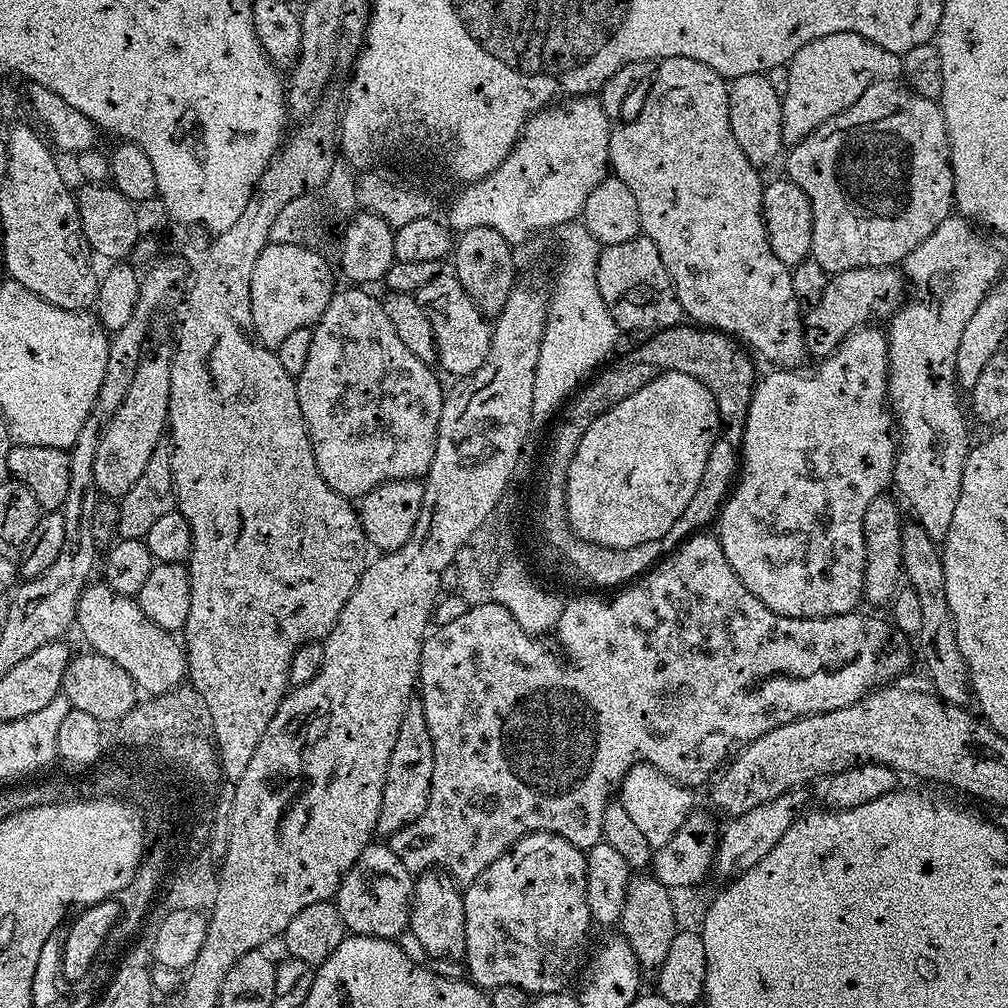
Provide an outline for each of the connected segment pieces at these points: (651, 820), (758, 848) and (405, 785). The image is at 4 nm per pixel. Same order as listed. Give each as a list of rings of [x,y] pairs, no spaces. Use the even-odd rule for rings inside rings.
[[[636,764],[625,774],[618,785],[618,803],[626,808],[653,850],[666,846],[670,838],[684,825],[693,807],[692,796],[685,785],[671,780],[653,764]],[[689,807],[689,808],[688,808]]]
[[[793,790],[783,792],[778,798],[774,798],[765,804],[754,806],[754,810],[746,810],[746,814],[738,814],[727,821],[724,829],[719,829],[716,841],[716,851],[712,857],[711,875],[717,876],[720,882],[731,882],[741,876],[750,866],[757,864],[786,834],[786,830],[792,828],[792,823],[798,819],[796,808],[803,809],[803,791]]]
[[[418,698],[408,703],[402,722],[398,726],[398,742],[390,750],[386,766],[386,782],[382,786],[382,802],[376,823],[375,835],[391,838],[398,830],[414,822],[426,810],[430,802],[430,786],[434,778],[434,742],[430,738],[430,726],[426,726],[426,714]]]

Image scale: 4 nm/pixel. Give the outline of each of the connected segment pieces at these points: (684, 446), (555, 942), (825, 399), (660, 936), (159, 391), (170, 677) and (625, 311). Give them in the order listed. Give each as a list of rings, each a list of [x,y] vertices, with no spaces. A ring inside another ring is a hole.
[[[661,371],[659,374],[653,375],[652,380],[646,382],[646,386],[642,386],[642,390],[634,390],[634,394],[630,394],[630,398],[622,398],[622,402],[618,402],[614,406],[610,406],[602,414],[598,414],[598,418],[594,418],[594,422],[590,422],[590,426],[586,426],[586,430],[578,442],[578,450],[574,454],[566,474],[564,510],[568,517],[568,527],[580,539],[591,540],[593,544],[600,544],[602,547],[632,547],[638,546],[642,542],[662,538],[670,530],[670,526],[673,526],[674,522],[677,521],[678,516],[682,514],[691,500],[697,499],[702,474],[706,470],[710,450],[718,439],[716,431],[719,430],[720,426],[722,427],[722,419],[719,410],[716,409],[715,400],[711,396],[710,390],[698,378],[691,377],[689,374],[669,371]]]
[[[530,832],[527,836],[516,841],[513,848],[507,848],[494,862],[474,878],[474,882],[463,889],[464,898],[464,925],[466,926],[466,950],[463,962],[466,965],[467,975],[476,987],[491,990],[507,983],[518,986],[529,994],[543,994],[563,992],[569,986],[568,979],[575,977],[581,971],[582,961],[585,959],[584,947],[588,944],[588,931],[594,928],[594,921],[590,914],[590,906],[586,902],[586,862],[587,855],[578,846],[574,846],[566,838],[553,832]]]
[[[865,326],[856,329],[844,340],[844,343],[828,355],[827,358],[816,362],[809,372],[800,372],[804,370],[772,370],[769,376],[761,375],[756,381],[752,394],[752,401],[749,404],[748,417],[742,427],[744,433],[744,464],[739,465],[738,479],[735,481],[734,487],[731,489],[730,495],[724,501],[719,517],[720,532],[718,531],[718,539],[726,562],[730,562],[730,566],[734,570],[734,574],[738,574],[738,578],[742,582],[742,586],[746,586],[746,590],[750,590],[750,594],[754,594],[767,608],[774,610],[783,616],[790,618],[822,618],[823,616],[841,616],[847,612],[857,611],[858,605],[864,600],[864,571],[866,570],[866,538],[864,537],[864,519],[866,518],[866,506],[870,506],[870,502],[874,502],[874,498],[878,498],[887,488],[887,484],[893,483],[896,475],[896,454],[898,451],[898,436],[894,431],[894,417],[888,402],[888,338],[885,329],[880,326]]]
[[[636,874],[628,881],[618,928],[645,973],[652,974],[660,969],[670,950],[670,942],[676,937],[676,904],[672,896],[669,888],[651,874]]]
[[[145,355],[134,374],[134,382],[130,382],[130,390],[126,390],[126,398],[122,398],[122,406],[118,406],[118,414],[110,418],[106,430],[102,434],[102,442],[98,442],[98,454],[94,458],[94,482],[96,491],[104,498],[119,498],[138,482],[142,470],[146,470],[146,462],[150,462],[150,454],[154,454],[154,446],[165,439],[168,426],[168,407],[170,406],[170,370],[169,357]]]
[[[103,582],[89,583],[80,596],[74,624],[77,629],[80,627],[87,647],[99,656],[110,658],[110,662],[118,662],[141,693],[149,697],[166,695],[185,683],[188,657],[181,641],[150,622],[133,597],[118,594]]]
[[[641,234],[630,238],[630,242],[601,247],[596,277],[598,294],[602,294],[602,302],[606,302],[606,310],[610,310],[610,318],[614,318],[617,329],[648,334],[681,323],[682,309],[678,294],[666,266],[662,266],[658,246],[654,246],[648,236]]]

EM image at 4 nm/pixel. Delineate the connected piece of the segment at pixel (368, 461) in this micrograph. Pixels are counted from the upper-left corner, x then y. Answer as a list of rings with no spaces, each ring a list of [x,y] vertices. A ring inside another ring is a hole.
[[[344,287],[333,292],[330,306],[326,306],[326,314],[322,314],[320,321],[312,328],[310,354],[306,358],[306,366],[302,366],[302,370],[294,379],[298,406],[302,410],[304,425],[308,428],[308,437],[314,450],[314,462],[318,462],[318,474],[322,474],[324,481],[338,494],[349,498],[359,498],[377,488],[379,484],[385,484],[388,480],[420,480],[427,476],[430,462],[434,462],[434,446],[438,442],[438,422],[442,418],[442,406],[446,392],[443,387],[440,389],[439,378],[441,379],[441,377],[429,365],[423,364],[418,357],[410,354],[410,349],[403,344],[402,338],[398,338],[398,333],[395,332],[394,325],[390,323],[390,318],[386,318],[383,303],[379,299],[375,300],[368,293],[371,291],[365,290],[363,287]]]

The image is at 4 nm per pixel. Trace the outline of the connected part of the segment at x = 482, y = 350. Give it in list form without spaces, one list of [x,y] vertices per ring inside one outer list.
[[[441,274],[426,282],[426,286],[422,286],[414,295],[426,310],[426,318],[430,318],[430,330],[434,330],[439,371],[449,372],[452,378],[474,374],[474,370],[478,370],[478,366],[482,366],[490,354],[492,329],[470,294],[462,290],[462,282],[458,282],[455,275]]]

